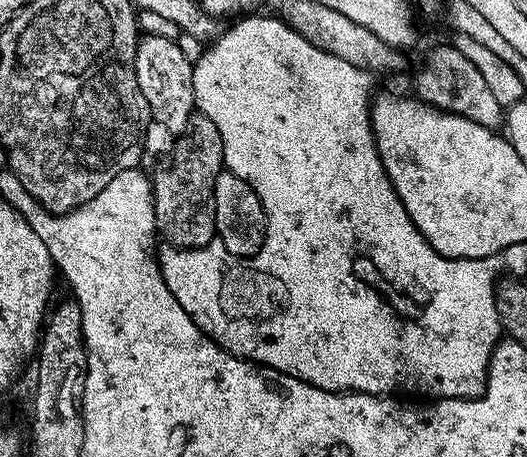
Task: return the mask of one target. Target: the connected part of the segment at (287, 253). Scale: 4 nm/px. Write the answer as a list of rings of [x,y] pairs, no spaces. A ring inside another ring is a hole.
[[[243,16],[235,22],[231,27],[224,29],[206,47],[207,50],[198,59],[193,62],[193,92],[195,93],[195,105],[198,113],[204,114],[209,120],[213,120],[213,128],[217,128],[217,132],[221,136],[221,144],[223,145],[223,164],[225,169],[233,176],[241,176],[241,180],[245,180],[253,188],[253,192],[257,192],[257,196],[261,200],[261,204],[265,208],[265,220],[267,221],[267,231],[265,232],[265,240],[263,247],[251,258],[238,258],[232,254],[223,256],[219,262],[219,282],[215,278],[211,278],[211,274],[207,271],[207,265],[210,264],[211,258],[207,252],[203,250],[180,250],[177,246],[160,245],[157,250],[159,260],[159,271],[165,280],[165,284],[169,288],[169,292],[173,292],[173,296],[177,300],[177,304],[181,304],[181,308],[185,308],[192,320],[199,326],[204,334],[214,340],[223,351],[235,355],[236,358],[245,358],[249,362],[254,362],[266,369],[276,370],[279,374],[285,376],[293,376],[302,382],[308,382],[310,386],[316,386],[322,390],[334,390],[336,392],[354,392],[356,394],[378,394],[380,396],[391,396],[394,390],[404,390],[407,394],[428,394],[431,400],[466,400],[468,398],[477,398],[483,393],[487,386],[487,369],[491,363],[491,354],[495,351],[497,343],[501,338],[501,327],[499,325],[499,317],[497,316],[497,304],[495,303],[495,283],[497,275],[500,273],[498,257],[494,258],[446,258],[437,253],[434,248],[426,242],[421,236],[421,232],[413,224],[413,220],[409,216],[409,212],[405,212],[405,208],[401,204],[401,200],[397,196],[397,192],[393,188],[393,184],[389,180],[389,176],[385,172],[385,168],[381,164],[381,156],[377,152],[377,144],[375,137],[371,131],[371,103],[373,101],[373,89],[371,90],[372,75],[366,70],[357,68],[353,64],[349,64],[349,60],[341,60],[337,56],[333,56],[329,52],[325,52],[321,48],[317,48],[309,40],[305,40],[305,36],[301,36],[293,27],[287,25],[282,18],[278,16],[270,16],[271,18],[259,18],[263,16]]]

